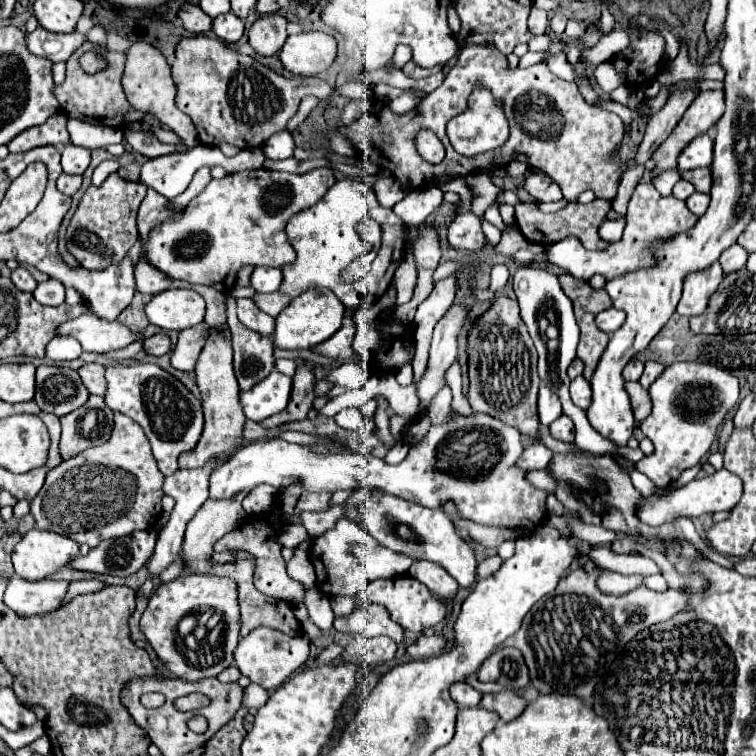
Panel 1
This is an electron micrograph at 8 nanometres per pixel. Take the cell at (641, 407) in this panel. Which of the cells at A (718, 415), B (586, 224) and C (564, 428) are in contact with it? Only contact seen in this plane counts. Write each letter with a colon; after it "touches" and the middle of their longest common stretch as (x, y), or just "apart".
A: touches (650, 408)
B: apart
C: apart

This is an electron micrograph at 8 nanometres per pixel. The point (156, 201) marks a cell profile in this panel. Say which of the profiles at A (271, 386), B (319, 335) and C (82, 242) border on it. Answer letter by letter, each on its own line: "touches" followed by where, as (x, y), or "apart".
A: apart
B: apart
C: touches (137, 213)

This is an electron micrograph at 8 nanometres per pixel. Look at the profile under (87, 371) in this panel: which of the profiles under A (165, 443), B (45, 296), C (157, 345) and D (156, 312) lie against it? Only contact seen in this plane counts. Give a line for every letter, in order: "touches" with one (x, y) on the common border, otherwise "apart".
A: touches (106, 382)
B: apart
C: apart
D: apart

